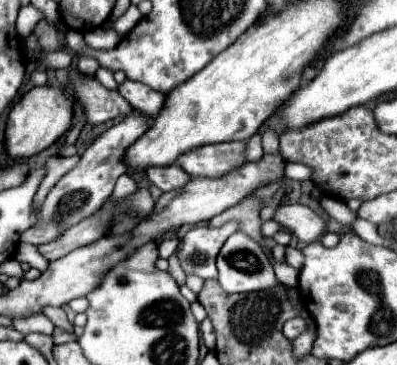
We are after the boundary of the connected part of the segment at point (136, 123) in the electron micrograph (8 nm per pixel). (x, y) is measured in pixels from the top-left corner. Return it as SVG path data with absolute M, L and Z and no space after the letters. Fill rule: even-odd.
M136 111L134 115L126 117L124 121L120 121L118 125L114 125L112 129L108 129L100 137L96 137L92 141L92 145L84 151L80 163L50 189L50 193L46 195L46 201L40 209L42 221L38 221L38 225L24 231L22 241L28 241L32 245L42 245L46 241L54 241L54 237L58 237L58 233L64 233L72 225L76 225L82 219L96 213L102 207L102 201L106 201L110 197L110 193L114 191L116 179L122 173L126 173L126 165L122 161L126 149L142 133L146 133L146 129L148 129L148 119Z

